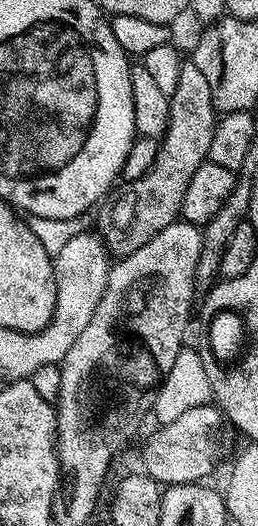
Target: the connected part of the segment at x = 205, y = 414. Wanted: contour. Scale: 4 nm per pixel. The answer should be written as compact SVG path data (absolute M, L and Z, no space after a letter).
M214 403L192 407L192 411L184 411L180 419L172 419L172 423L167 425L158 425L142 449L142 461L146 464L143 465L144 472L163 487L192 485L206 479L218 461L218 432L222 425L222 411Z

